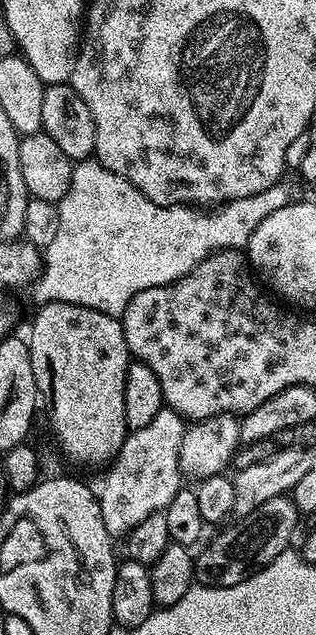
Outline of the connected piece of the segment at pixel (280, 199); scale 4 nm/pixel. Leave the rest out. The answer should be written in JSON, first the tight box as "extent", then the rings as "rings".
{"extent":[31,159,291,318],"rings":[[[96,159],[82,160],[74,167],[72,188],[57,204],[59,234],[55,234],[55,242],[43,250],[45,266],[41,269],[41,277],[32,285],[31,293],[38,305],[67,302],[120,318],[131,300],[143,290],[173,284],[215,252],[244,249],[263,218],[291,203],[289,192],[283,185],[278,182],[254,196],[231,200],[212,210],[202,210],[197,206],[151,202],[151,198],[127,182],[127,178],[107,170]]]}

